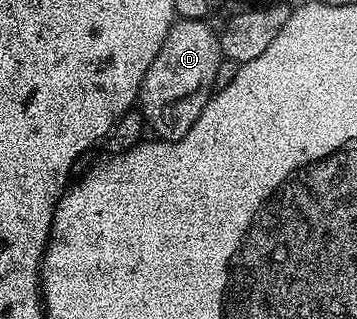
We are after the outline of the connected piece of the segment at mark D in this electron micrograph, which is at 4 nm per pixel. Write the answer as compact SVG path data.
M203 19L175 21L152 65L145 71L138 106L143 123L157 139L178 141L188 134L212 95L222 55L221 41L207 24Z

